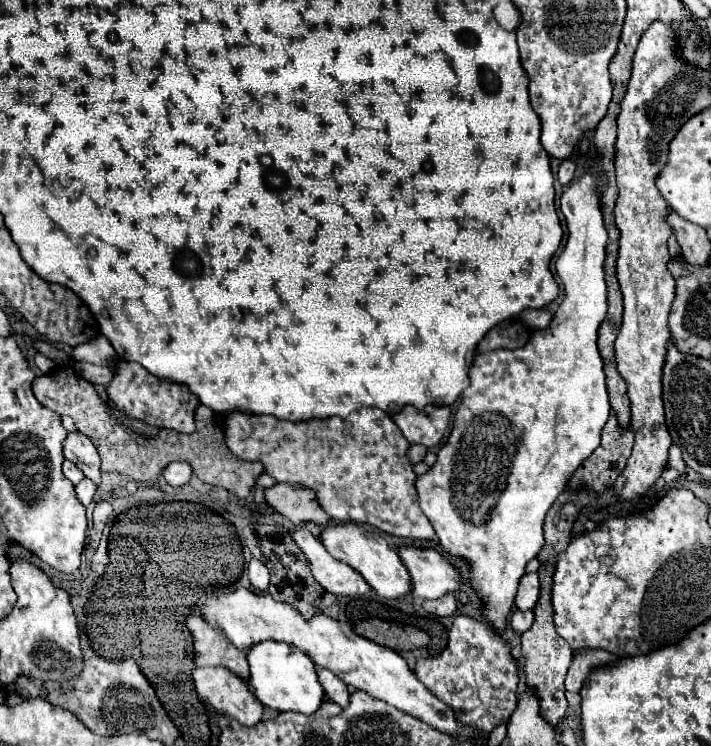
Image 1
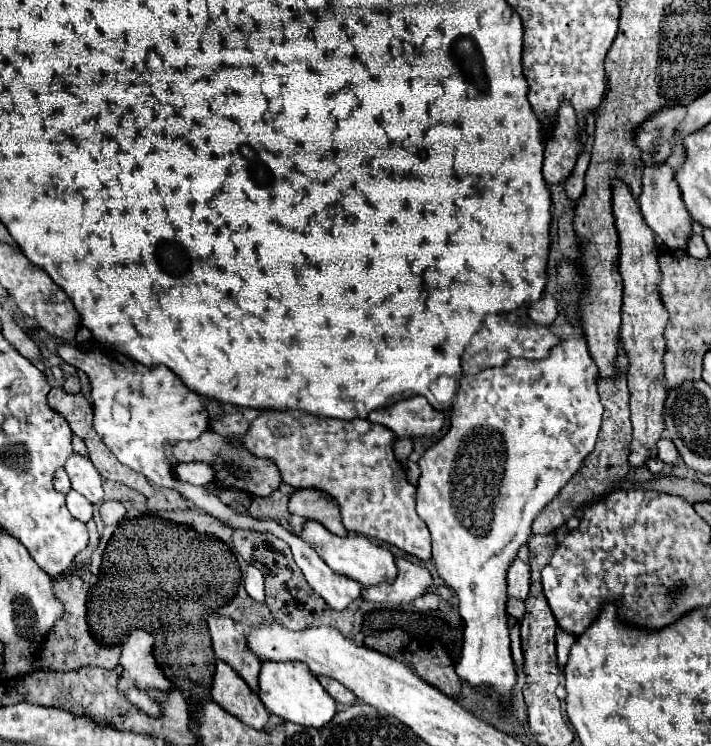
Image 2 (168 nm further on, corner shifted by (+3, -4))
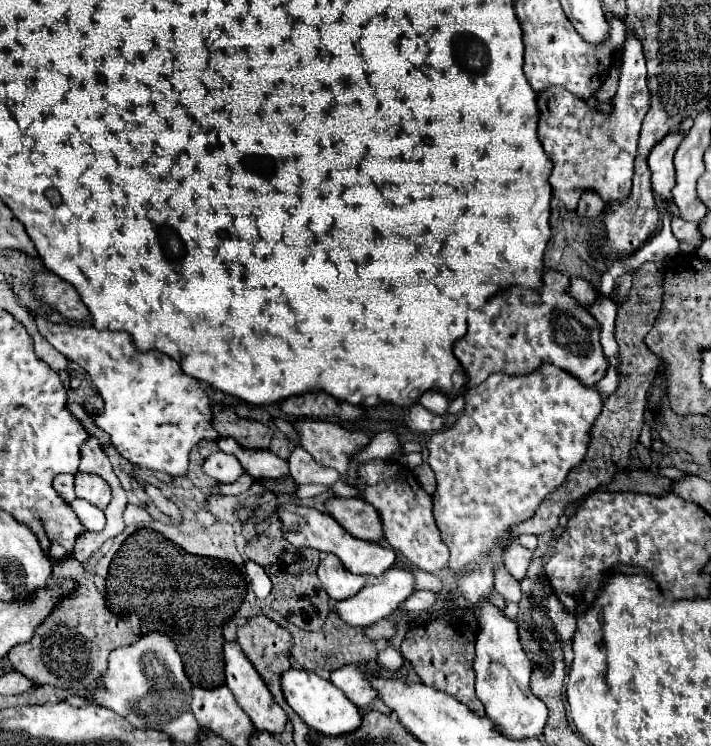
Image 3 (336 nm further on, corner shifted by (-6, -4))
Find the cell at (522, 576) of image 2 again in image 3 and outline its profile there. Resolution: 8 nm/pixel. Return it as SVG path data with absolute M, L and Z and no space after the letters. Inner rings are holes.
M514 544L506 550L504 562L506 562L506 570L520 582L528 572L528 566L532 562L532 552L520 544Z

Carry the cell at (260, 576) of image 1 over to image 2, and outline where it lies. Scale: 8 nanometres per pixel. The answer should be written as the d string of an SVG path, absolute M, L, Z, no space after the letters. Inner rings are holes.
M247 566L247 574L245 574L245 590L247 594L257 600L257 602L265 602L265 594L263 594L263 574L255 568L255 566Z

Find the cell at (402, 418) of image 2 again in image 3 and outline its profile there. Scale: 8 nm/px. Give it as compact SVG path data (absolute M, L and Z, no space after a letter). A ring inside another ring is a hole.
M428 390L428 392L424 392L424 394L420 396L418 402L420 402L426 410L432 410L434 416L446 416L446 414L448 414L450 402L448 402L448 398L446 398L444 394L440 394L440 392Z

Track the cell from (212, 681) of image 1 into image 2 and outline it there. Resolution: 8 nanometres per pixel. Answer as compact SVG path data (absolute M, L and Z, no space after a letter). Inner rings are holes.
M217 662L211 698L229 714L237 716L247 726L261 730L269 720L269 712L247 682L227 664Z

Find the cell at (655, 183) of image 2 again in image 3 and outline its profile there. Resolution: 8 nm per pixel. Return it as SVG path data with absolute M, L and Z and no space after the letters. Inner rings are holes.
M670 132L660 144L654 146L654 150L648 156L648 166L652 172L652 188L664 202L672 202L670 200L670 194L672 194L670 190L674 188L672 158L674 158L674 152L680 142L682 142L682 134Z

